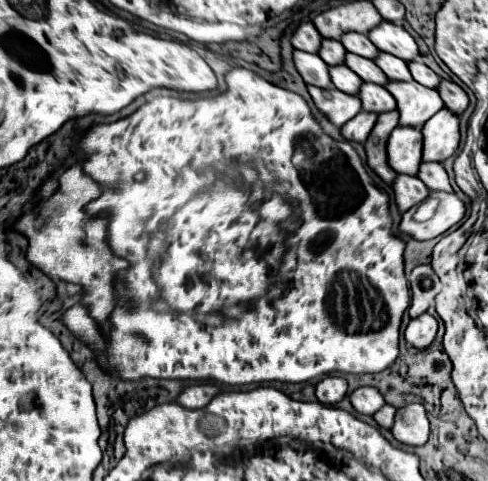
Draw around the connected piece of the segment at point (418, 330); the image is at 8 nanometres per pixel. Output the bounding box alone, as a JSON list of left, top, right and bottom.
[404,312,438,348]

